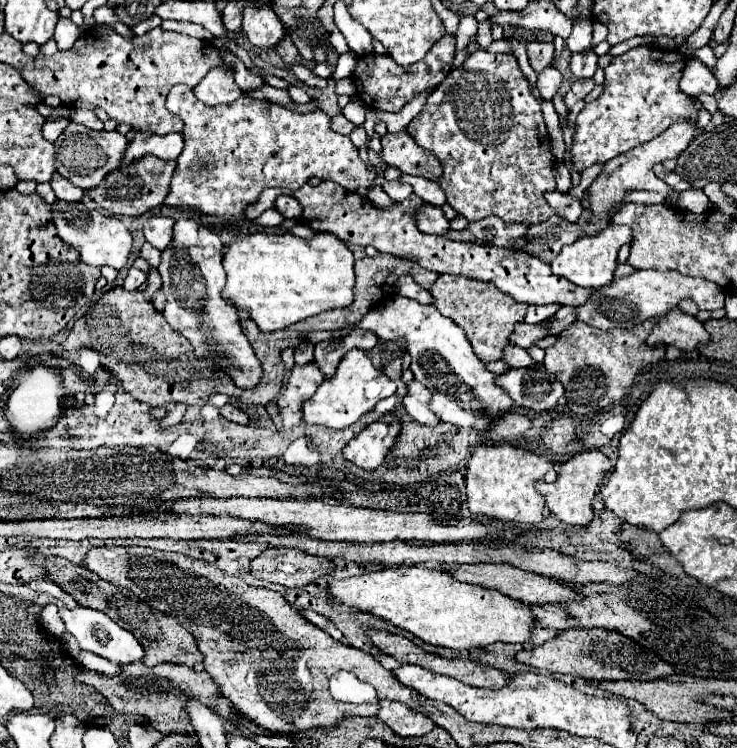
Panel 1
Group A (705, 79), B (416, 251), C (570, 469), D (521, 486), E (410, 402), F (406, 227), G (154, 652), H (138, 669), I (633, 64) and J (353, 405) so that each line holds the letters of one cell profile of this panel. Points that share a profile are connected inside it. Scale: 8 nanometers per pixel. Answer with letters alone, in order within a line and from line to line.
A
B F
C
D
E
G
H
I
J

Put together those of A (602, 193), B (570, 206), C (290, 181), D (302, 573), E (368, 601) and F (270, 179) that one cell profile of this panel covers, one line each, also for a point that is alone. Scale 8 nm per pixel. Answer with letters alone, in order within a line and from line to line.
A
B
C F
D
E

